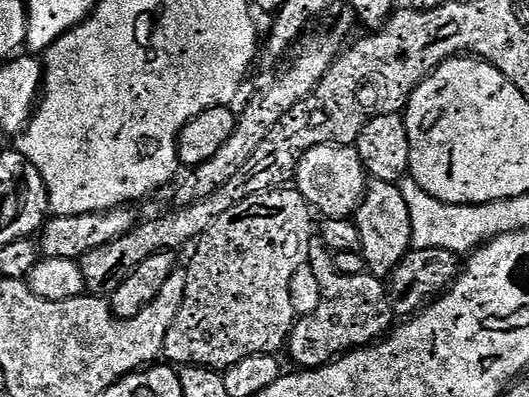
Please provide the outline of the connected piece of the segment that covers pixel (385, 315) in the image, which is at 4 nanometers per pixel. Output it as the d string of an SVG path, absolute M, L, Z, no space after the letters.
M314 236L309 245L307 264L319 280L321 299L315 312L300 315L294 321L293 331L289 333L287 355L294 362L294 367L318 370L320 366L334 362L342 354L374 345L390 333L395 315L389 303L386 283L376 274L366 272L359 276L343 276L335 268L333 254L317 236Z

